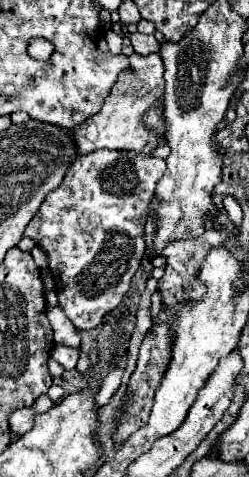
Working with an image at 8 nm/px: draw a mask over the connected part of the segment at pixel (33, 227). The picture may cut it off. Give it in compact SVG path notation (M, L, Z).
M96 149L92 153L80 155L74 165L70 165L62 185L46 195L38 213L28 223L24 235L32 237L34 243L48 253L48 267L58 289L58 305L64 309L66 317L78 331L94 329L106 313L114 311L120 305L122 297L126 295L130 281L140 267L140 257L146 249L144 225L150 211L152 189L162 175L164 159L136 151Z

